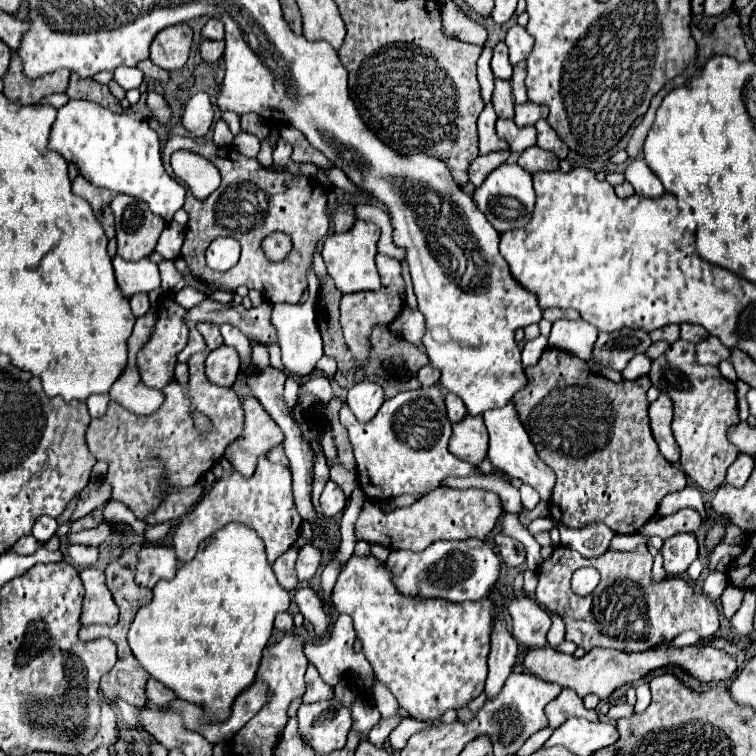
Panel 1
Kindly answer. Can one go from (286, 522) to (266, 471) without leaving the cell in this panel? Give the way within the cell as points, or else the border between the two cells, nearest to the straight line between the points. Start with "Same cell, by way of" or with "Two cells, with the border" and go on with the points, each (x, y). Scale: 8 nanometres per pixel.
Same cell, by way of (277, 497)

